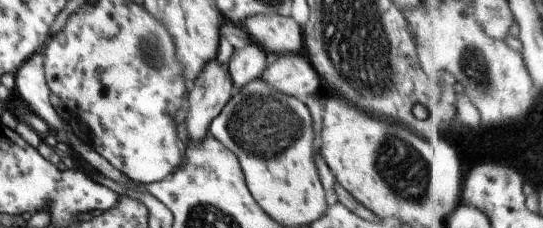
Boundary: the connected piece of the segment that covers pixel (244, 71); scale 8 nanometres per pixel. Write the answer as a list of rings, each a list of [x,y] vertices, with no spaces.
[[[247,45],[243,49],[235,49],[229,67],[235,83],[245,86],[249,81],[260,78],[265,71],[267,55],[259,45]]]

